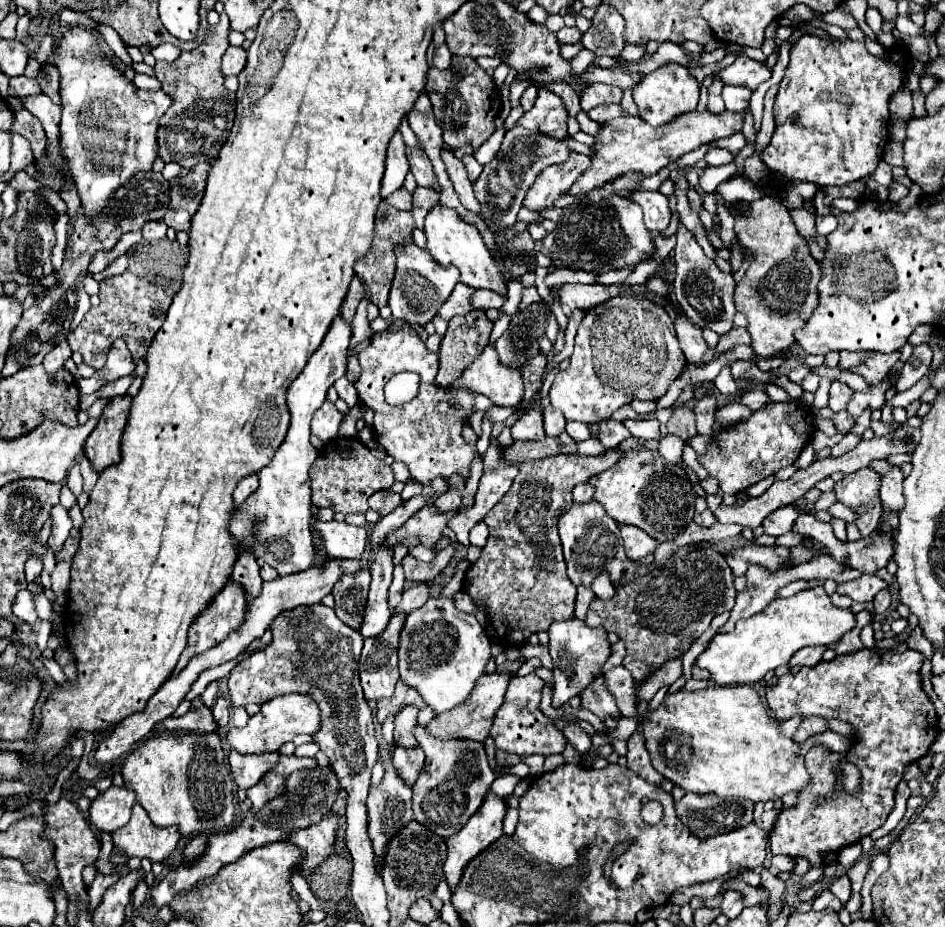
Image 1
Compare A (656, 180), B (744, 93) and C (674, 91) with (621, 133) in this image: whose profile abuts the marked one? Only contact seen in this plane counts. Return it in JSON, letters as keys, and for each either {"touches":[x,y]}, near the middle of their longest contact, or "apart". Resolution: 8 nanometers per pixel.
{"A":{"touches":[655,173]},"B":{"touches":[734,111]},"C":{"touches":[663,123]}}

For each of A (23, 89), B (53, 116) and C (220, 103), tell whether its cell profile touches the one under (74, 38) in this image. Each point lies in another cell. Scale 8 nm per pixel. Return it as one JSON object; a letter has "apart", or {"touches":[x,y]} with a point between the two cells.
{"A":"apart","B":{"touches":[59,127]},"C":{"touches":[161,119]}}

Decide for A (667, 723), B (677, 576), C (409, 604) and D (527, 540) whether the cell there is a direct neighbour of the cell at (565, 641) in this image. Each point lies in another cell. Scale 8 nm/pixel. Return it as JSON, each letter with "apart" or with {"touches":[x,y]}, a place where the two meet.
{"A":"apart","B":{"touches":[596,626]},"C":"apart","D":{"touches":[558,620]}}

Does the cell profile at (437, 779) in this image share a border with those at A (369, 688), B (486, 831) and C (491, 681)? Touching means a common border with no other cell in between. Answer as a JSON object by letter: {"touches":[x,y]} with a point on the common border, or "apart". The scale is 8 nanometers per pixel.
{"A":"apart","B":{"touches":[470,816]},"C":{"touches":[439,737]}}

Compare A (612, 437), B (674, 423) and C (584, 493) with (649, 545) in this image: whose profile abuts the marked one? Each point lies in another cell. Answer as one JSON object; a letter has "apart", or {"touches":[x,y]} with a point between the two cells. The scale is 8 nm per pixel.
{"A":"apart","B":"apart","C":"apart"}

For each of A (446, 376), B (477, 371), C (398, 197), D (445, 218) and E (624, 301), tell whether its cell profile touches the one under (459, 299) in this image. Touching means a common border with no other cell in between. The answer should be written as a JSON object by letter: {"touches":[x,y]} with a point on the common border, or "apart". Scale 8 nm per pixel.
{"A":{"touches":[460,314]},"B":"apart","C":"apart","D":{"touches":[467,285]},"E":"apart"}

